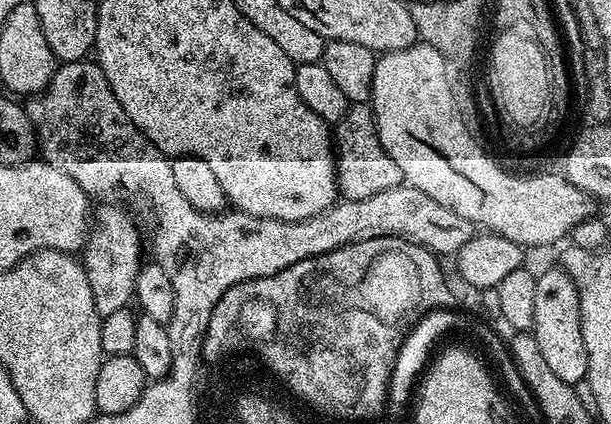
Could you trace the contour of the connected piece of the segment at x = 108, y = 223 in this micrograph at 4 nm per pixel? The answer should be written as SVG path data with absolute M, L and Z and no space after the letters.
M114 216L102 218L94 226L94 231L87 235L86 245L82 249L82 263L86 269L88 282L91 284L96 312L101 318L125 309L133 299L136 276L143 264L144 242L133 222L128 218Z

